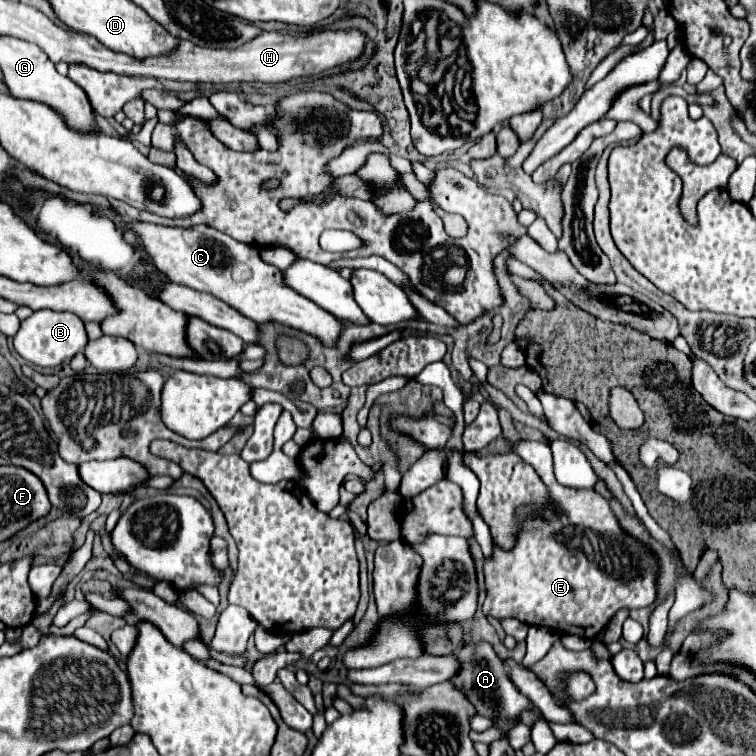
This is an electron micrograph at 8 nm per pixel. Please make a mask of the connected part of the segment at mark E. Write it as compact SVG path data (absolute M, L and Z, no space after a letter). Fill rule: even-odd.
M522 440L514 446L514 450L538 472L554 500L560 504L560 518L556 522L546 522L528 512L528 518L522 518L522 532L516 540L516 546L510 552L502 552L498 546L494 548L494 556L484 562L486 600L482 604L482 612L496 620L516 618L524 624L546 626L560 634L578 634L582 638L594 640L620 608L632 610L654 604L656 580L660 572L658 558L644 542L632 538L626 530L622 530L616 514L610 508L610 502L594 488L578 490L558 484L552 470L550 446L542 442Z

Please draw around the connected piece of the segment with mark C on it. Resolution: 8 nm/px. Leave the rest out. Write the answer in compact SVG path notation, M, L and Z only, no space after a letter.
M126 220L126 228L138 236L148 260L176 284L214 294L216 298L256 322L274 320L298 328L306 334L314 334L326 346L334 346L336 338L342 332L342 324L330 312L320 310L320 306L316 306L312 300L300 296L298 292L292 292L292 288L282 282L282 272L262 262L258 248L254 246L238 242L228 234L202 224L192 228L176 228Z

